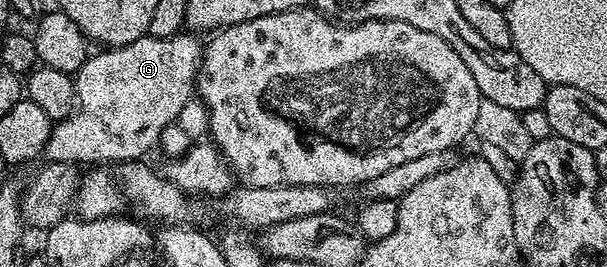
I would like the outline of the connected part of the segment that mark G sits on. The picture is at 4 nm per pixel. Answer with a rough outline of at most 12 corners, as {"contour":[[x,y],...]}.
{"contour":[[196,33],[86,57],[50,162],[144,159],[195,94]]}

